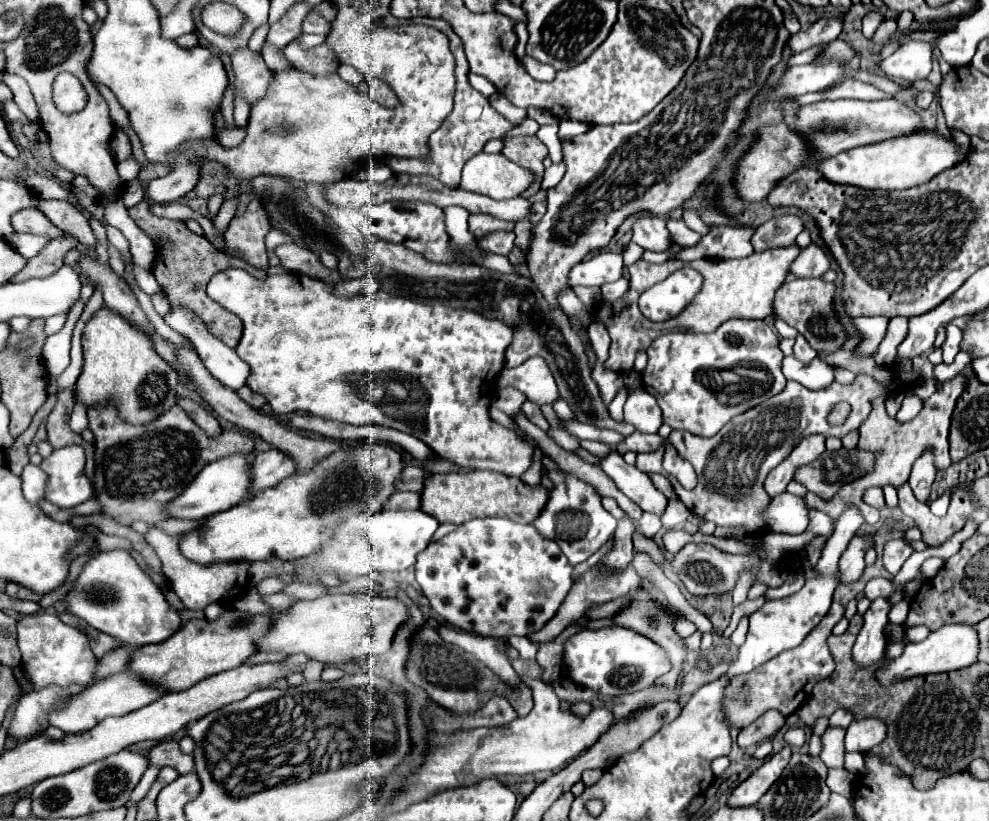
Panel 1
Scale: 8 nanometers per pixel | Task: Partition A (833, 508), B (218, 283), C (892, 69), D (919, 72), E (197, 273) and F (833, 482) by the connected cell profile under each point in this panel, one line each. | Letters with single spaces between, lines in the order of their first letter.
A
B
C D
E
F

